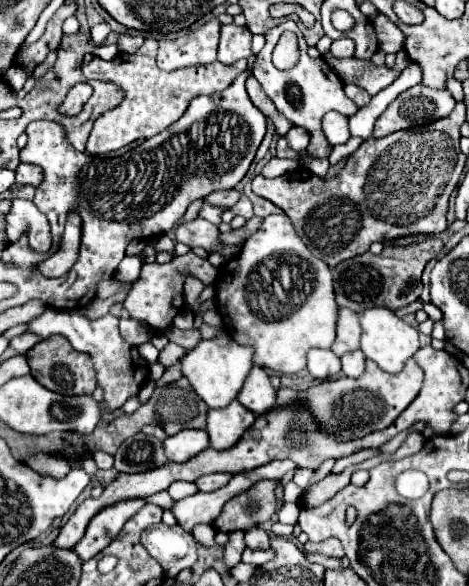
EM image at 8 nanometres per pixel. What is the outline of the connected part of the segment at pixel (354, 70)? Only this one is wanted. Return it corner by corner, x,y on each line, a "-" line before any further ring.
399,51
396,57
395,67
377,67
371,60
361,59
335,59
335,73
343,79
343,83
355,83
363,89
367,89
369,95
377,95
381,89
389,87
399,73
409,65
405,51

